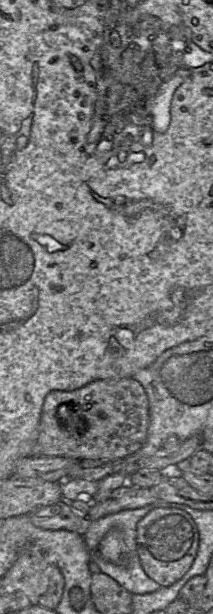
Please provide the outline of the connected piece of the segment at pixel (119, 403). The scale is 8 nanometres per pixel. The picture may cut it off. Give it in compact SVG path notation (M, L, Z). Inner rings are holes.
M125 377L120 379L104 379L104 380L96 380L87 385L84 385L80 388L71 391L52 391L50 392L44 401L41 421L39 424L39 432L37 436L36 443L33 447L33 455L31 456L57 456L57 457L68 457L78 461L84 459L90 460L115 460L122 459L128 457L129 455L137 452L145 443L147 438L147 432L149 427L149 402L147 398L146 391L142 387L142 385L136 381L133 377ZM64 408L73 409L78 412L80 416L83 416L87 421L87 429L83 433L77 433L75 431L71 431L67 426L64 425Z

